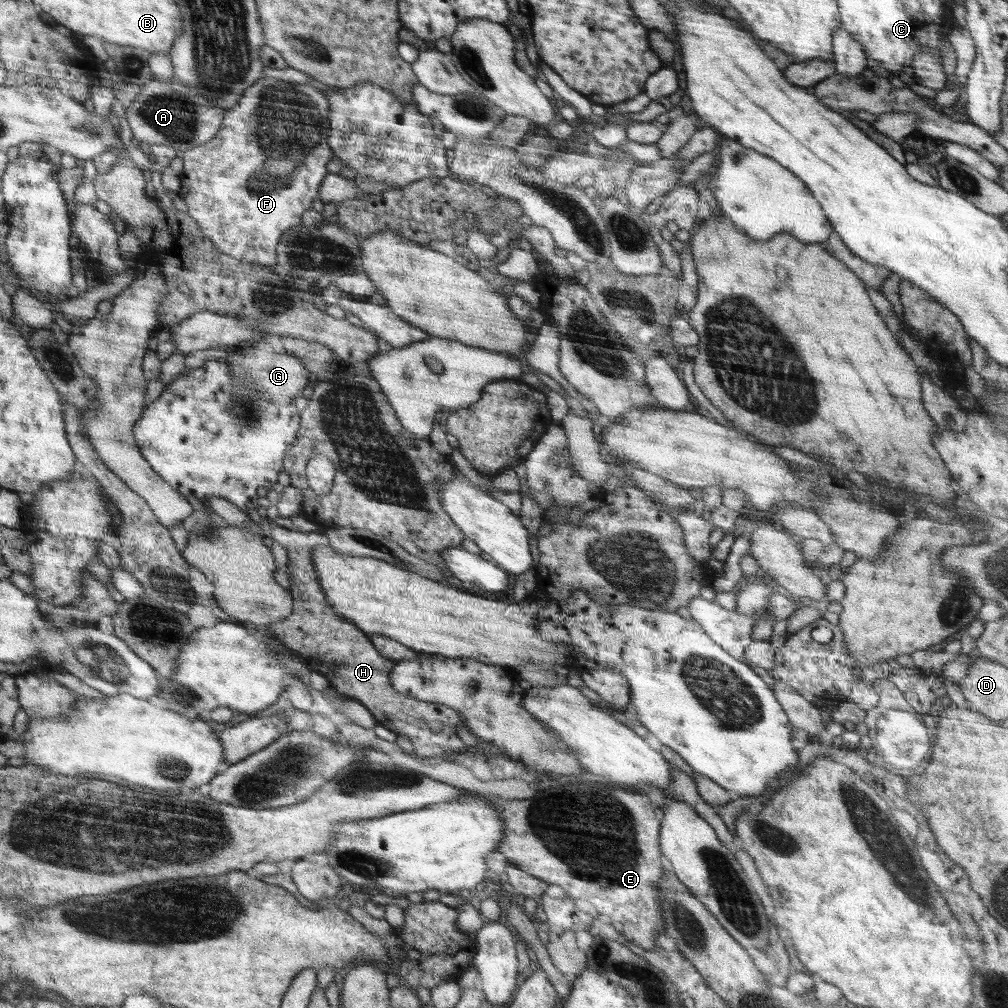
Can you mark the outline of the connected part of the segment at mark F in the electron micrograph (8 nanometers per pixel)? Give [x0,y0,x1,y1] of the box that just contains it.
[177,78,333,265]

